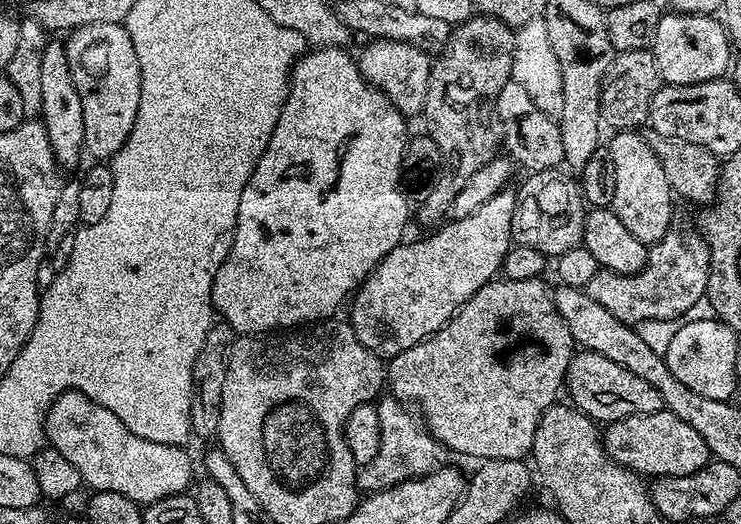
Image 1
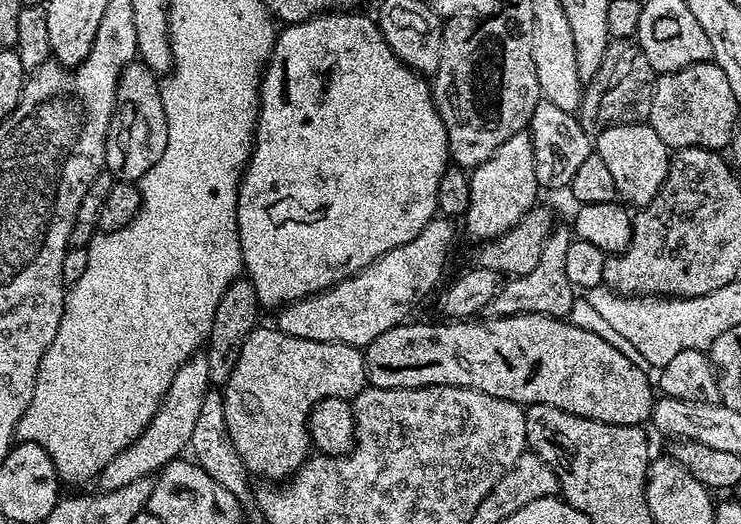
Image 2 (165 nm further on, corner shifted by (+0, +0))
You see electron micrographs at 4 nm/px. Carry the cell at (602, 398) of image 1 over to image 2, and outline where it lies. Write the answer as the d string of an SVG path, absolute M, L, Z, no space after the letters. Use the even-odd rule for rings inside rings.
M529 312L444 322L448 324L405 322L386 330L386 334L378 334L378 338L374 338L374 342L363 349L366 378L374 388L421 388L431 384L453 384L459 388L473 388L487 396L509 400L521 406L545 404L607 424L643 425L651 417L654 403L654 384L648 381L649 373L623 347L615 348L611 339L603 340L598 333L568 322L564 318Z

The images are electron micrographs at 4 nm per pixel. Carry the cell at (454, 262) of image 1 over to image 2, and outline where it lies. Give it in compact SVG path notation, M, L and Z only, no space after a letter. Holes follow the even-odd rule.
M527 131L506 138L486 162L471 169L469 179L469 206L466 213L468 232L476 242L495 240L504 232L509 232L529 208L537 203L538 185L534 174L534 148Z

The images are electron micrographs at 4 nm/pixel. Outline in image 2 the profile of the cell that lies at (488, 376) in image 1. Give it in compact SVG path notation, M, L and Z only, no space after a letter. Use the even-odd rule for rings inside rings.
M560 226L553 227L552 232L546 238L542 258L538 258L538 266L534 266L530 274L509 279L499 289L496 297L487 306L486 312L489 317L513 316L527 312L553 318L564 318L569 315L567 312L572 308L574 289L570 278L566 278L566 250L574 236L569 229L568 232Z

